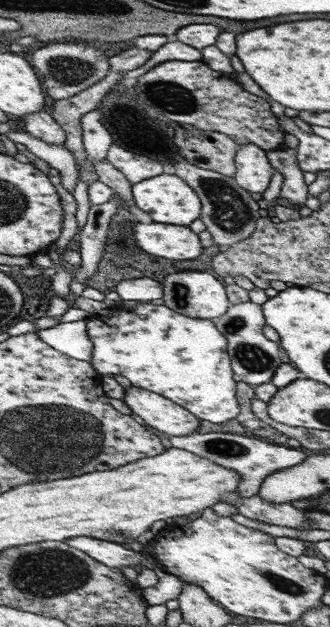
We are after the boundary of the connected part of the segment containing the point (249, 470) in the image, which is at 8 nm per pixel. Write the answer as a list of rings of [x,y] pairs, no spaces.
[[[194,432],[188,436],[170,436],[170,446],[172,448],[180,448],[188,450],[196,456],[208,458],[214,464],[234,470],[236,474],[240,474],[240,485],[237,486],[238,497],[248,498],[249,496],[257,495],[262,482],[274,472],[295,466],[300,462],[306,460],[307,455],[300,452],[299,449],[288,447],[286,444],[277,445],[270,444],[266,440],[259,439],[258,437],[249,434],[239,435],[234,433],[210,432],[200,433]]]

